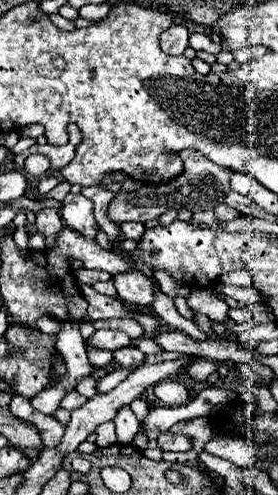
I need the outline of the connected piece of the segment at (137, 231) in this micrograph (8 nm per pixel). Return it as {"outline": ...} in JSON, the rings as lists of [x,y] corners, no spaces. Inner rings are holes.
{"outline":[[[155,219],[155,221],[147,221],[147,223],[121,223],[119,225],[119,229],[121,229],[121,233],[127,237],[127,239],[139,239],[147,229],[151,229],[151,227],[157,227],[159,225],[159,221]]]}

